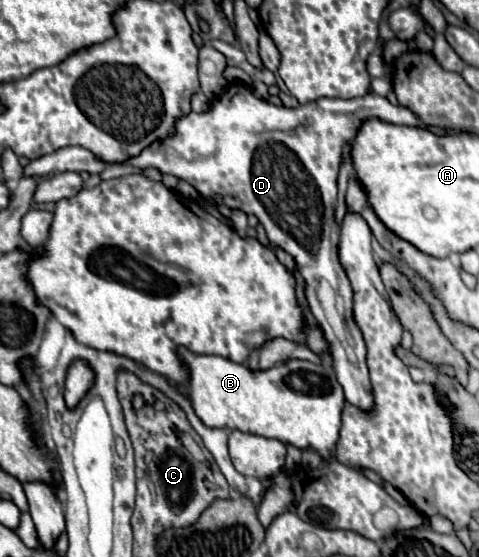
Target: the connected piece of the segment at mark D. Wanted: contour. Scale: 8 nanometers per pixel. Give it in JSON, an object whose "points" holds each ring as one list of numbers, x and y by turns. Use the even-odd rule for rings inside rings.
{"points":[[230,84,222,96,212,100,208,112,190,112,180,118,180,122,176,122,176,138,156,142,156,146,144,150,140,158,126,162,140,168,156,168,164,174,182,178,202,196,228,208,254,214,260,220,268,234,270,248,280,248,296,260,296,268,306,284,310,312,324,332,334,374,344,388,344,396,352,404,360,406,360,410,368,410,368,406,372,406,372,392,366,368,366,346,352,320,352,288,338,262,338,228,334,222,334,206,342,148,356,136,356,130,364,118,416,126,438,136,460,132,426,126,410,108,400,104,394,106,384,96,374,92,348,100,318,98,314,102,300,104,298,108,286,108,256,98,244,84],[316,278,326,280,336,292,338,316,344,322,342,340,334,332,316,298]]}

